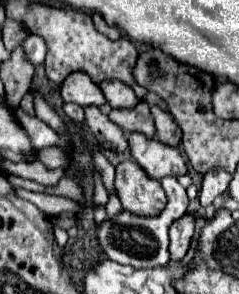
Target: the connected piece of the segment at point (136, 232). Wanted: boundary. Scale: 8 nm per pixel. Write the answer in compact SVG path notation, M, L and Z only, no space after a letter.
M166 176L160 182L165 193L168 194L168 204L160 214L156 214L152 218L144 218L144 216L122 210L114 218L108 218L96 226L96 240L102 248L102 252L106 254L106 258L110 258L118 264L130 264L134 268L158 268L158 266L166 266L170 262L168 228L172 222L176 222L178 218L182 218L186 214L188 196L186 196L186 188L180 186L180 182L174 176Z

